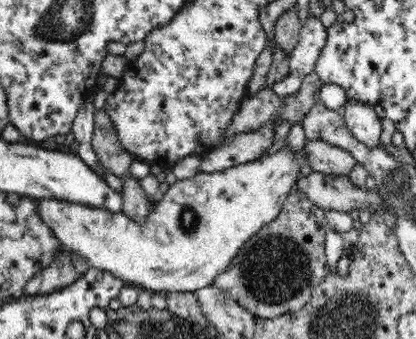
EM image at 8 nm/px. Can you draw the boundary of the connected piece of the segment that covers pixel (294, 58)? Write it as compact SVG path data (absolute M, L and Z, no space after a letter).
M310 16L300 28L296 48L289 58L289 72L309 75L326 44L326 29L320 18Z

